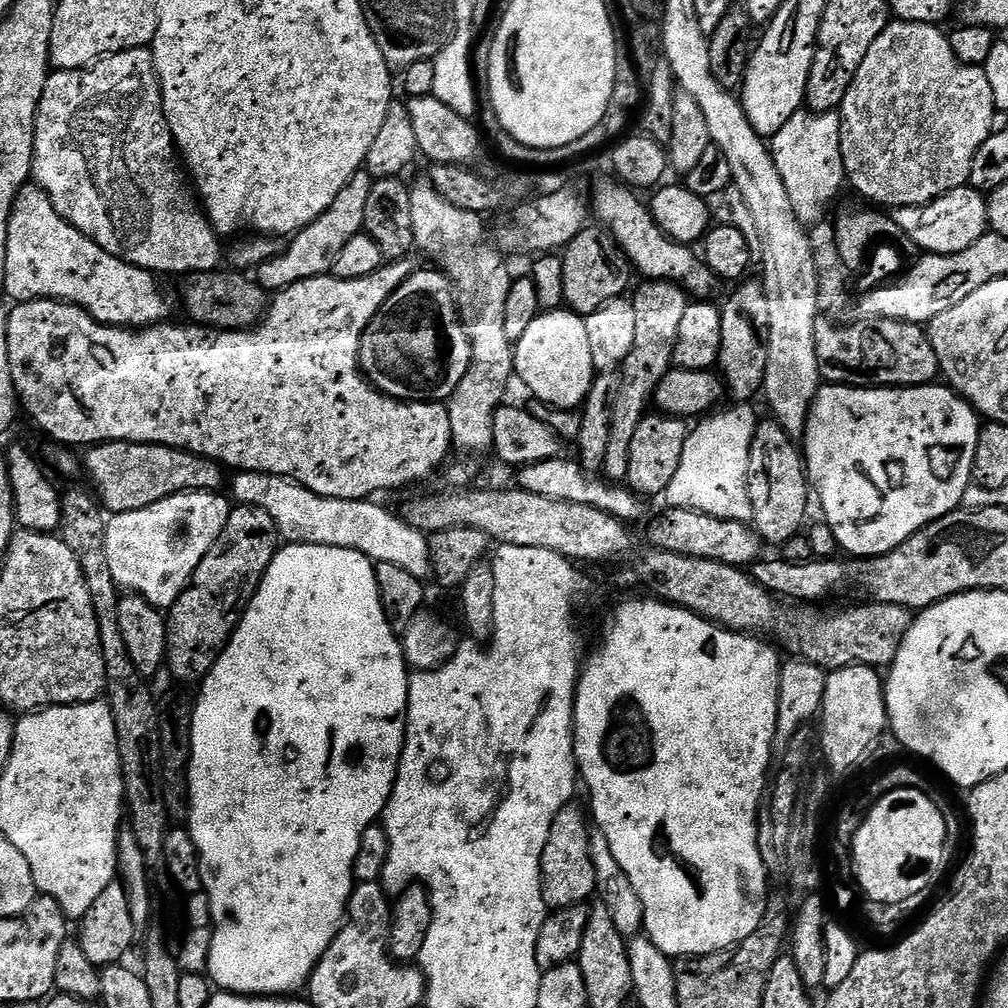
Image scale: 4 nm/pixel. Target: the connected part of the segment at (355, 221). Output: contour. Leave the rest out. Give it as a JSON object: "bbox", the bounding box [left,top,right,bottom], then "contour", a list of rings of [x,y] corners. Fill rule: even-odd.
{"bbox":[255,170,373,294],"contour":[[[367,170],[356,172],[354,178],[350,178],[350,182],[342,186],[342,194],[338,194],[338,198],[330,202],[328,209],[317,220],[310,222],[310,226],[291,237],[279,256],[270,258],[255,269],[256,283],[267,293],[275,294],[303,280],[329,275],[334,262],[338,262],[338,254],[342,254],[346,242],[364,232],[366,202],[370,199],[372,182],[373,178]]]}

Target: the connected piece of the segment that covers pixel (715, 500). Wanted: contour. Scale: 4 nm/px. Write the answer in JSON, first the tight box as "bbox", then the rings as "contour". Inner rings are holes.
{"bbox":[662,402,758,521],"contour":[[[736,402],[725,412],[716,410],[701,419],[686,438],[682,462],[670,486],[662,493],[668,508],[693,508],[723,520],[751,521],[752,507],[748,497],[748,463],[750,446],[756,433],[758,415],[748,402]]]}

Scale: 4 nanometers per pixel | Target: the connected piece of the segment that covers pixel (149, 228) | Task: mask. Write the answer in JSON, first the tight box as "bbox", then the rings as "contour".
{"bbox":[32,48,222,274],"contour":[[[131,48],[113,56],[106,56],[103,60],[88,65],[87,68],[75,68],[69,72],[56,70],[49,75],[46,90],[42,94],[42,102],[38,106],[36,115],[32,176],[39,188],[50,198],[54,210],[58,210],[58,214],[66,223],[73,224],[82,235],[90,238],[98,246],[102,246],[102,250],[106,250],[112,256],[117,256],[120,260],[125,260],[127,264],[133,264],[153,274],[161,274],[160,272],[195,274],[214,272],[221,267],[220,244],[222,244],[222,240],[217,236],[216,231],[212,228],[212,223],[208,221],[202,211],[201,201],[194,191],[194,185],[176,147],[176,140],[166,122],[160,79],[152,61],[152,53],[148,48]]]}

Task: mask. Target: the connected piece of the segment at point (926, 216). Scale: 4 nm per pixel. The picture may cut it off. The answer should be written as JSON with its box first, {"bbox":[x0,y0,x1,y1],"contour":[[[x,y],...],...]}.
{"bbox":[894,186,989,256],"contour":[[[971,186],[950,190],[945,196],[939,196],[923,207],[895,209],[894,219],[920,250],[934,256],[958,254],[974,246],[974,242],[978,242],[978,238],[989,231],[985,193],[978,192]]]}

